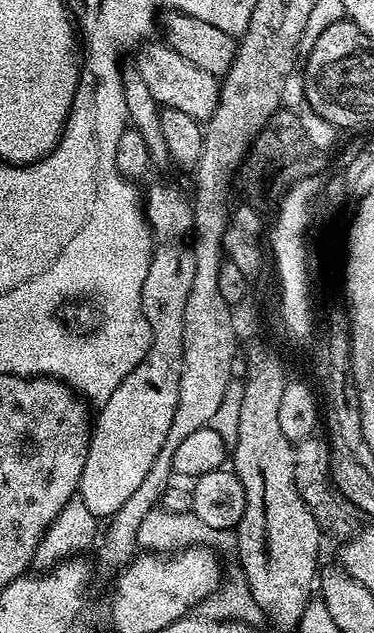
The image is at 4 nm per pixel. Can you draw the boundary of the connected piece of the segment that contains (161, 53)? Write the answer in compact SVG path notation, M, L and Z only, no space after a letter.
M153 39L142 42L137 48L133 64L141 73L148 90L158 106L171 110L182 111L186 115L206 121L214 113L218 105L220 82L211 73L199 69L185 57L179 55L164 42L153 42Z

